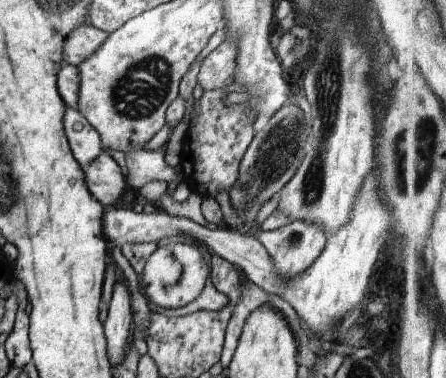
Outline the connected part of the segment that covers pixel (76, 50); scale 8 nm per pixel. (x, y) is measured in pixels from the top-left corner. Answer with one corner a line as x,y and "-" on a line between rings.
92,25
80,26
65,40
63,58
66,64
77,66
81,61
98,51
109,34

